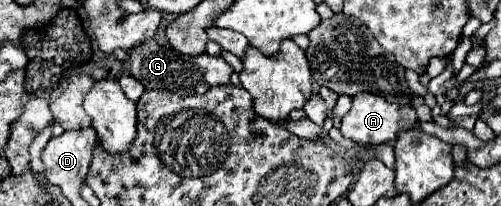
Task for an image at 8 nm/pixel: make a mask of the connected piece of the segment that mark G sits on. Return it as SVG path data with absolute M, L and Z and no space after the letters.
M148 41L130 49L128 63L130 63L130 75L136 77L146 89L174 87L174 91L196 91L196 87L202 83L206 83L208 87L226 85L230 83L230 75L232 75L232 67L222 57L212 57L206 53L200 53L194 57L188 57L188 55L182 57L172 47L158 45L156 41Z

